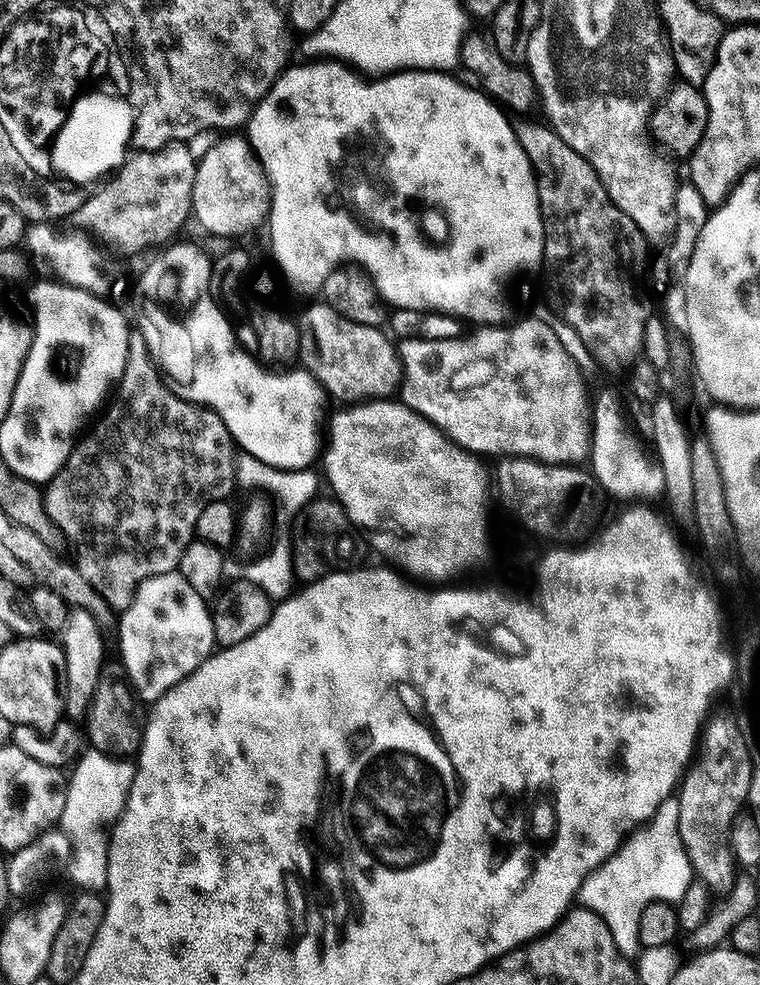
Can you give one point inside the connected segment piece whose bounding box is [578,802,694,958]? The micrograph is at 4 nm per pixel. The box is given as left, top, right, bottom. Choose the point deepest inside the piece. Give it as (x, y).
(651, 864)

